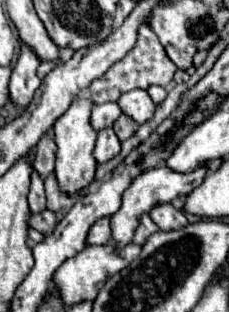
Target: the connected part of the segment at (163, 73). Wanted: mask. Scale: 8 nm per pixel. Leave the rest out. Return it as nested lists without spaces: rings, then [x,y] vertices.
[[[141,26],[135,48],[123,60],[115,62],[101,78],[97,78],[97,80],[91,82],[91,86],[89,86],[91,100],[95,104],[105,104],[105,102],[115,102],[123,92],[129,92],[129,90],[135,90],[135,88],[147,90],[153,84],[157,84],[157,86],[169,86],[173,82],[175,70],[177,70],[177,66],[165,54],[165,50],[163,50],[157,34],[153,34],[153,30],[149,26]]]

